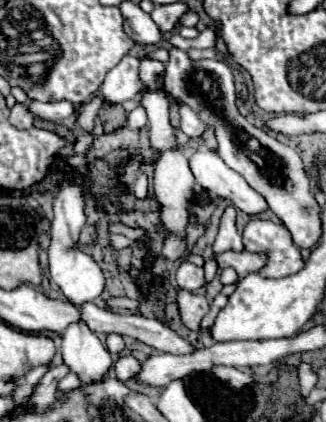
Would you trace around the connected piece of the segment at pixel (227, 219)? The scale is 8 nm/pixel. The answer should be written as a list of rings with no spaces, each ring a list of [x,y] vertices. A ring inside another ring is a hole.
[[[233,206],[226,207],[220,219],[220,231],[218,237],[212,245],[214,251],[214,259],[216,255],[224,253],[224,251],[242,251],[242,237],[238,235],[236,228],[236,209]]]

